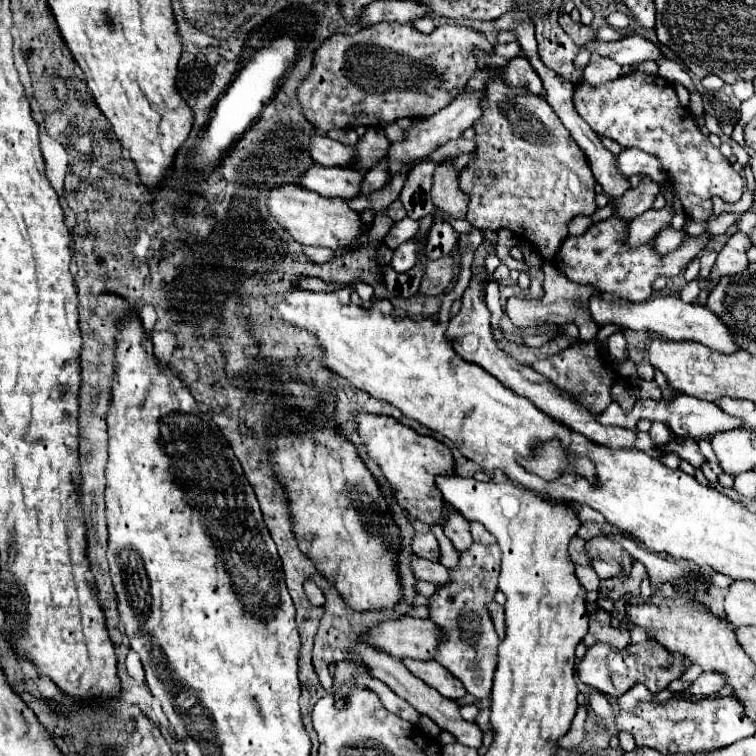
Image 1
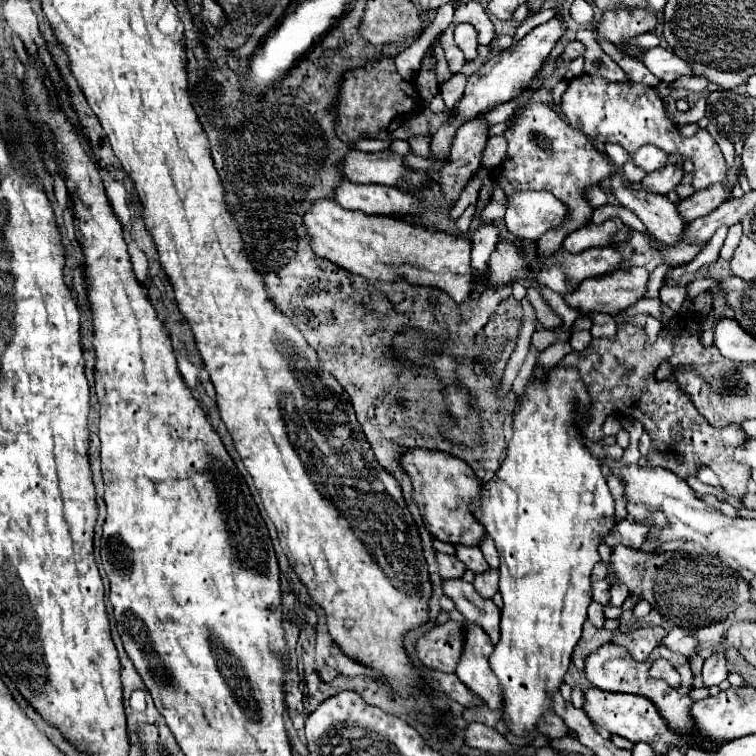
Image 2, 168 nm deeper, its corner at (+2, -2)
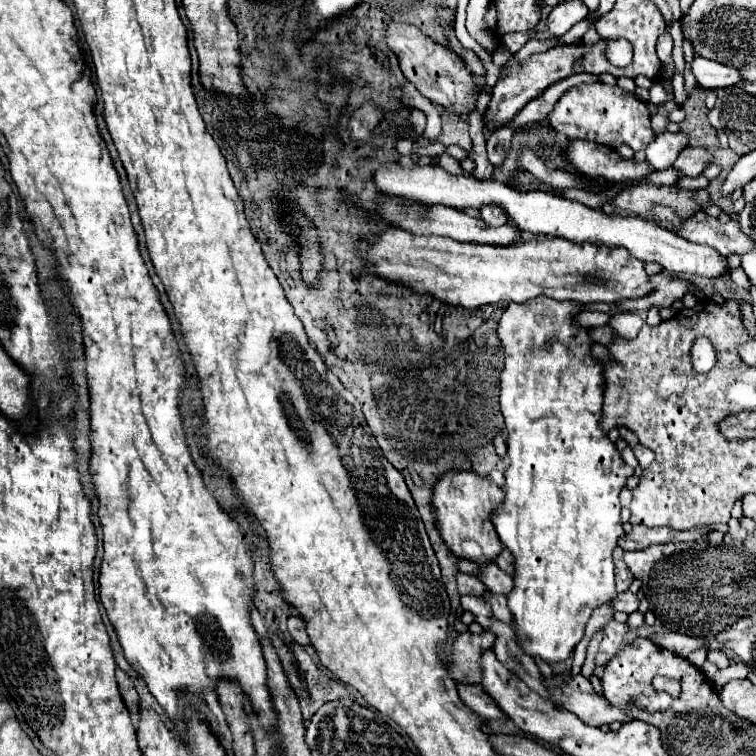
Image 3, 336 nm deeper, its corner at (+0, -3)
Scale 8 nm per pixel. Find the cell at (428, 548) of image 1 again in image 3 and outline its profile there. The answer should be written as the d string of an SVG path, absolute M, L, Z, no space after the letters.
M457 572L457 590L459 590L459 594L463 596L463 594L483 594L483 590L485 590L485 586L483 586L483 582L479 582L479 578L477 576L473 576L473 574L463 574L463 572Z

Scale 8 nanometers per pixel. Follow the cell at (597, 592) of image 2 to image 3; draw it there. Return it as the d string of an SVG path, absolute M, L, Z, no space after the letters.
M625 590L625 592L617 594L617 598L613 598L609 604L613 606L615 612L627 612L627 614L631 614L631 612L637 610L639 600L637 600L637 596L631 590Z

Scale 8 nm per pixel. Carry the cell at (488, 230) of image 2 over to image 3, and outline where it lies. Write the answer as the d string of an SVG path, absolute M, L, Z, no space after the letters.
M485 206L485 208L481 210L481 218L483 218L483 222L485 222L487 226L491 226L491 228L497 228L497 226L507 224L507 216L503 214L503 210L495 210L495 206Z

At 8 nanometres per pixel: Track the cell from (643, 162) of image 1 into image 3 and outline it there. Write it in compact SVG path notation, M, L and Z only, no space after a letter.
M663 132L655 138L655 142L651 142L645 148L647 162L653 166L653 170L665 170L671 166L671 162L675 162L675 158L685 146L687 146L687 136L683 132L677 134Z

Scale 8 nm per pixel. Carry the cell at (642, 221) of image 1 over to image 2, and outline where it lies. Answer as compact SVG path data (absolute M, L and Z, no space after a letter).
M739 175L735 179L729 179L727 183L711 185L705 191L695 191L691 197L677 203L681 215L685 221L693 221L697 217L705 217L713 209L717 209L733 191L733 187L739 185Z

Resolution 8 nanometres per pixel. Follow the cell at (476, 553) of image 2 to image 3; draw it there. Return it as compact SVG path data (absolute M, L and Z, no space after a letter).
M493 562L481 564L477 578L479 578L489 590L493 590L493 592L507 594L507 590L511 590L511 576L505 574L505 572L503 572L497 564L493 564Z

